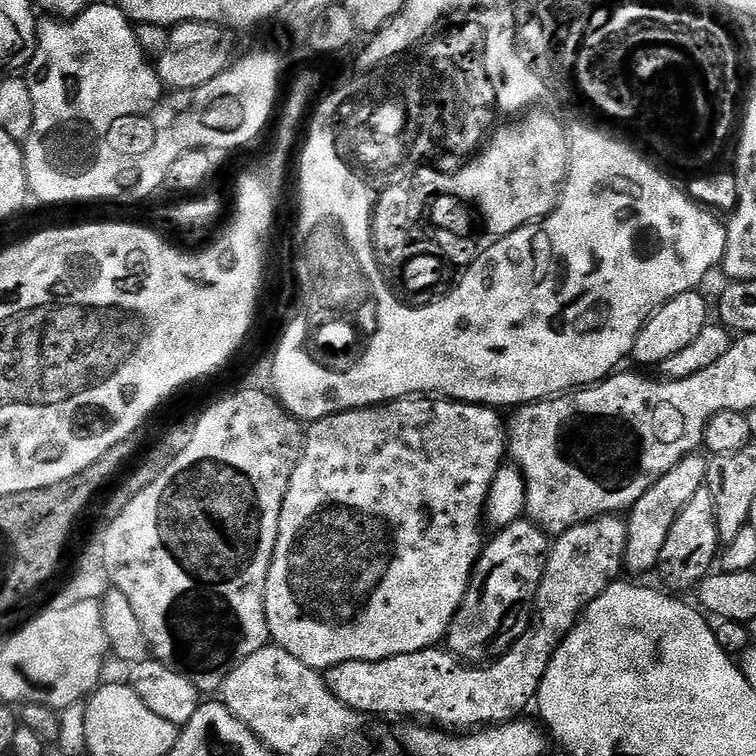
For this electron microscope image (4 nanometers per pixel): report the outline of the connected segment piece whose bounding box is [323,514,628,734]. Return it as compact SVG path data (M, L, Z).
M619 515L599 516L582 522L551 541L548 549L548 561L544 567L544 577L538 586L538 594L532 619L528 628L514 642L509 652L498 660L483 666L469 664L443 647L418 650L414 654L398 654L378 662L342 662L323 673L328 689L350 710L365 717L371 716L425 716L425 721L451 730L456 734L467 734L485 726L506 724L515 720L535 701L542 678L554 658L560 643L572 633L572 627L584 615L584 609L590 607L594 598L598 598L611 585L621 579L620 572L625 571L624 555L628 537L627 519Z

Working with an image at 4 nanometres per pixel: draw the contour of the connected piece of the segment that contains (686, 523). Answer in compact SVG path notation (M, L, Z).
M705 486L686 502L686 506L682 506L674 518L674 526L670 526L670 534L666 534L666 546L662 546L658 573L676 588L695 589L713 571L721 551L718 522L714 518L714 498L710 498L710 490Z

